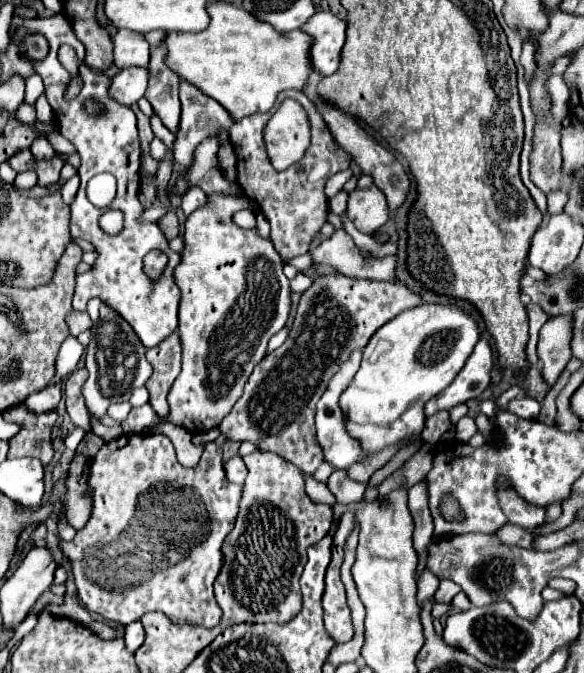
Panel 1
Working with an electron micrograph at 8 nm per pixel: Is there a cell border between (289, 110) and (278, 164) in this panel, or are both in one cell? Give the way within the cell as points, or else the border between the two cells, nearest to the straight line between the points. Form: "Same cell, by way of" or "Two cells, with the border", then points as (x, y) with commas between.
Same cell, by way of (288, 148)

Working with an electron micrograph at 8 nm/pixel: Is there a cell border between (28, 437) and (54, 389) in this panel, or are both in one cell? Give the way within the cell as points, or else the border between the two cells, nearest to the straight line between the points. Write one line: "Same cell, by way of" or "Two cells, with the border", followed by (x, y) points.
Two cells, with the border (25, 406), (27, 407), (27, 410), (30, 410), (31, 412), (40, 415), (56, 411)

